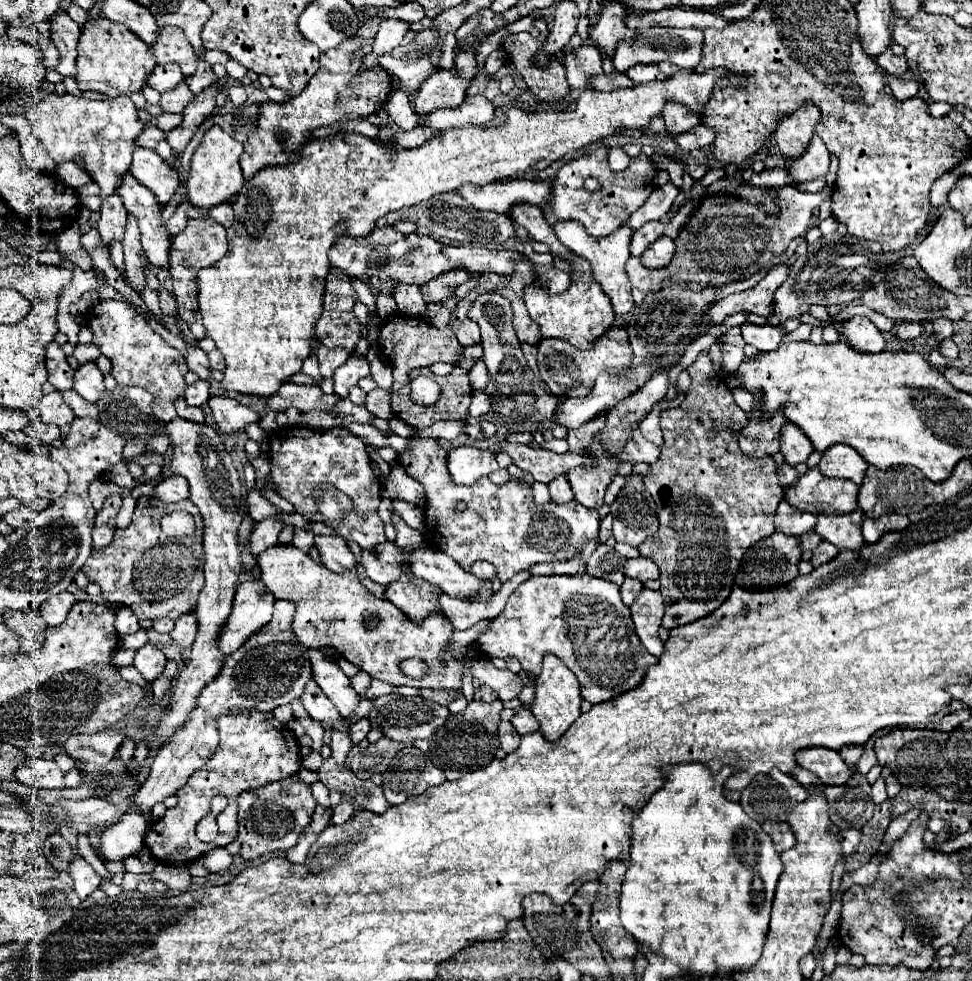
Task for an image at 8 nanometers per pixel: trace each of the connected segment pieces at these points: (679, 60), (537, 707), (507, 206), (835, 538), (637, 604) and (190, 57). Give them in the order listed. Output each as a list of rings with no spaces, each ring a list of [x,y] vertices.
[[[650,27],[650,29],[642,31],[642,35],[638,35],[638,43],[634,47],[626,47],[626,43],[622,43],[622,47],[618,47],[612,63],[614,63],[616,71],[620,71],[620,73],[634,67],[636,63],[658,63],[658,61],[670,61],[670,63],[678,65],[680,69],[694,69],[702,59],[702,45],[704,45],[702,41],[704,41],[702,31],[674,29],[674,27]]]
[[[546,655],[542,673],[536,677],[536,697],[530,705],[530,711],[540,723],[540,733],[548,741],[558,741],[562,733],[568,731],[568,727],[578,719],[580,715],[580,687],[576,675],[556,657],[556,655]]]
[[[512,179],[506,183],[488,183],[488,185],[462,185],[458,195],[466,197],[470,205],[480,211],[496,211],[496,213],[510,213],[510,209],[518,203],[530,203],[540,209],[550,207],[552,187],[544,181],[526,181],[526,179]]]
[[[854,511],[852,515],[834,517],[834,515],[816,515],[818,523],[814,533],[818,533],[824,541],[830,541],[838,549],[858,549],[864,543],[862,537],[862,511]]]
[[[642,589],[636,601],[630,605],[630,613],[636,625],[636,633],[646,647],[648,653],[660,657],[664,651],[664,645],[658,637],[658,627],[664,615],[664,599],[658,591]]]
[[[166,27],[156,33],[154,45],[150,45],[158,65],[178,63],[182,67],[182,75],[192,75],[196,71],[198,57],[194,55],[188,39],[182,35],[178,27]]]

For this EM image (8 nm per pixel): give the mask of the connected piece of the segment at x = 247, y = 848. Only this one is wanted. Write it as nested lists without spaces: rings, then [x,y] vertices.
[[[298,777],[282,779],[254,791],[242,791],[238,797],[238,841],[242,843],[240,855],[252,863],[270,851],[288,851],[298,841],[300,833],[310,825],[316,801],[310,787]]]

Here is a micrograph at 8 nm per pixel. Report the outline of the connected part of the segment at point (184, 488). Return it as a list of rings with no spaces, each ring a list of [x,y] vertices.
[[[172,475],[156,487],[156,497],[162,499],[164,503],[178,503],[178,501],[186,499],[188,493],[190,493],[188,483],[186,483],[186,477],[182,477],[182,475]]]

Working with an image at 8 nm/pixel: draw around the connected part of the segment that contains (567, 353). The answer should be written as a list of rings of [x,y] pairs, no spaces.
[[[610,327],[600,339],[592,343],[588,351],[578,351],[576,347],[560,339],[542,339],[538,343],[538,367],[542,381],[554,395],[562,397],[586,397],[592,391],[598,373],[620,373],[628,365],[632,365],[632,347],[628,341],[628,333],[622,327]]]

